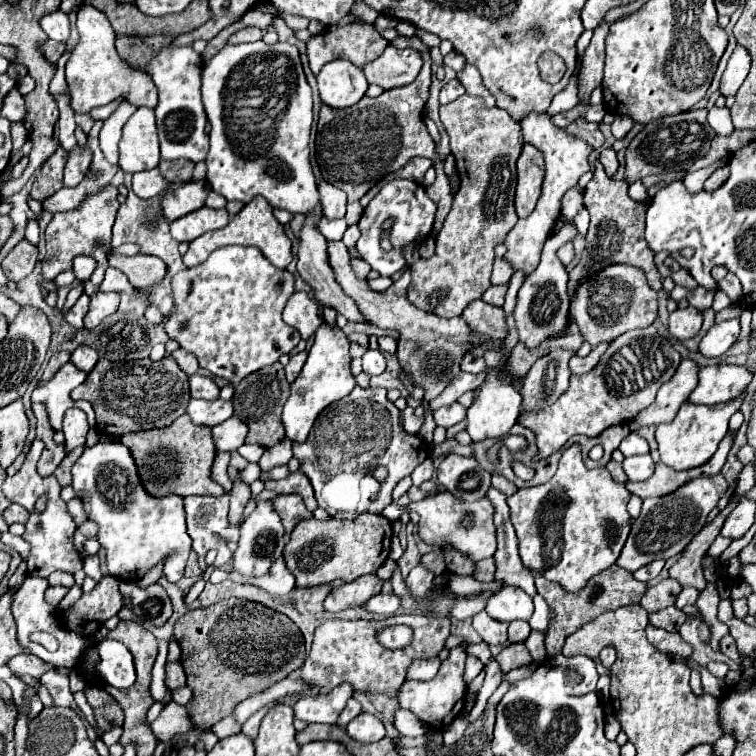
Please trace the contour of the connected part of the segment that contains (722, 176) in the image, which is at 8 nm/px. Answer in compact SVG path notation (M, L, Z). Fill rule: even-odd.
M724 165L724 167L721 167L718 171L714 171L714 173L706 179L704 189L706 189L706 191L714 191L714 189L718 189L718 187L728 179L728 173L730 173L728 165Z

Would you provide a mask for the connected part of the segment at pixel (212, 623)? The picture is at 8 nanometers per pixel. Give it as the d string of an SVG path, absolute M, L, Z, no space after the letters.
M224 599L216 605L188 611L178 619L174 637L180 643L180 663L194 699L188 713L196 729L212 727L228 717L250 695L262 693L302 667L306 651L300 629L282 613L246 599Z

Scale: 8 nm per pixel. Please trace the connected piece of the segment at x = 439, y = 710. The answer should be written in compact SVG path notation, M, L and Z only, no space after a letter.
M462 645L450 649L450 655L446 661L440 663L438 675L428 683L404 683L398 693L398 703L402 709L410 709L422 723L430 727L446 727L454 721L454 717L464 707L464 695L466 695L466 683L464 683L464 661L466 651Z

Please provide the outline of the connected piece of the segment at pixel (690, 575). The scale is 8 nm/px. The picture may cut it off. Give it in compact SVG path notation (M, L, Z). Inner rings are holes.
M732 499L728 503L728 507L724 511L718 513L718 517L706 525L692 541L690 545L684 549L680 561L670 569L670 577L678 579L678 583L682 583L682 587L694 587L698 591L702 591L706 587L706 579L704 579L704 569L702 569L702 559L710 547L710 543L718 537L728 513L736 507L738 499Z

